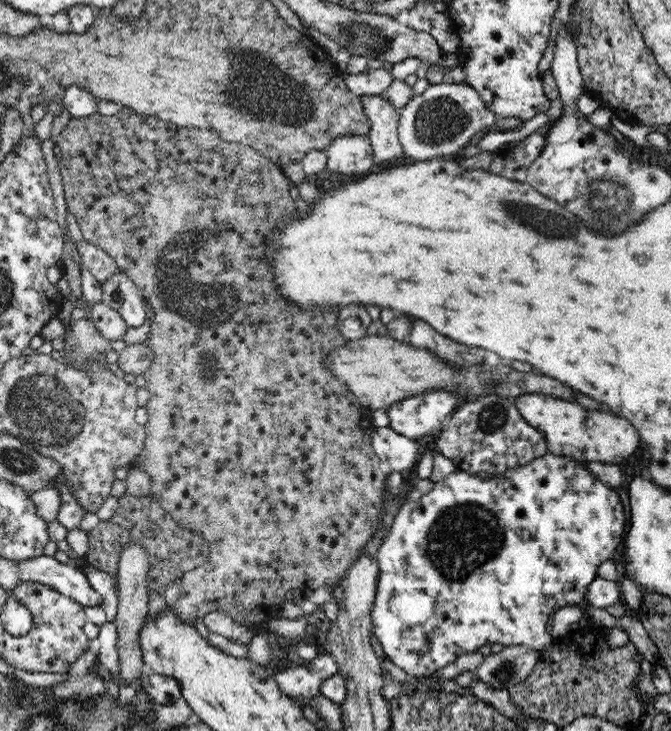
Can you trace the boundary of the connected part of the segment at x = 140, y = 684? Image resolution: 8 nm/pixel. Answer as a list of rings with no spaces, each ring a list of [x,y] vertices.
[[[151,671],[143,672],[135,687],[141,688],[156,705],[174,704],[182,696],[181,688],[175,678]]]

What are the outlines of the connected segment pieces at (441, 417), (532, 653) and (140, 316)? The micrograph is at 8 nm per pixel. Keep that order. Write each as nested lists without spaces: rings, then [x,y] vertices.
[[[430,389],[425,393],[418,393],[399,400],[391,404],[387,409],[387,418],[389,426],[398,434],[404,435],[410,440],[420,440],[423,436],[434,432],[434,430],[443,430],[446,423],[452,417],[454,411],[461,408],[469,400],[466,393],[458,391],[446,391],[446,389]]]
[[[523,645],[506,646],[498,654],[488,656],[477,666],[477,678],[494,688],[509,689],[524,682],[542,654]]]
[[[122,270],[102,282],[102,302],[116,310],[130,328],[146,322],[146,308],[140,289]]]

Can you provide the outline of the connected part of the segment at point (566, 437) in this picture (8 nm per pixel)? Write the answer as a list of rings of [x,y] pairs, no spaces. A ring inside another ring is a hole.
[[[540,393],[517,396],[515,407],[530,426],[544,435],[547,450],[556,456],[571,456],[586,463],[602,461],[618,465],[632,456],[641,444],[636,427],[628,419],[612,412],[587,409],[577,402]]]

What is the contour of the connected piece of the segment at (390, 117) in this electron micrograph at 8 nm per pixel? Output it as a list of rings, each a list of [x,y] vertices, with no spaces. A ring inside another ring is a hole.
[[[361,96],[369,120],[367,136],[372,143],[375,166],[388,166],[404,156],[397,133],[399,110],[381,96]]]

